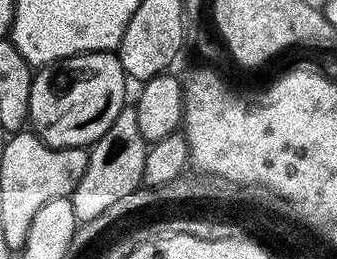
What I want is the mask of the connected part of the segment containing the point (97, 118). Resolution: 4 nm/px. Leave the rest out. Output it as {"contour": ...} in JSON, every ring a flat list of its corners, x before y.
{"contour":[[86,51,61,60,59,67,39,67,32,81,29,122,48,145,89,148,108,133,108,125,127,106,126,83,126,70,114,51]]}

